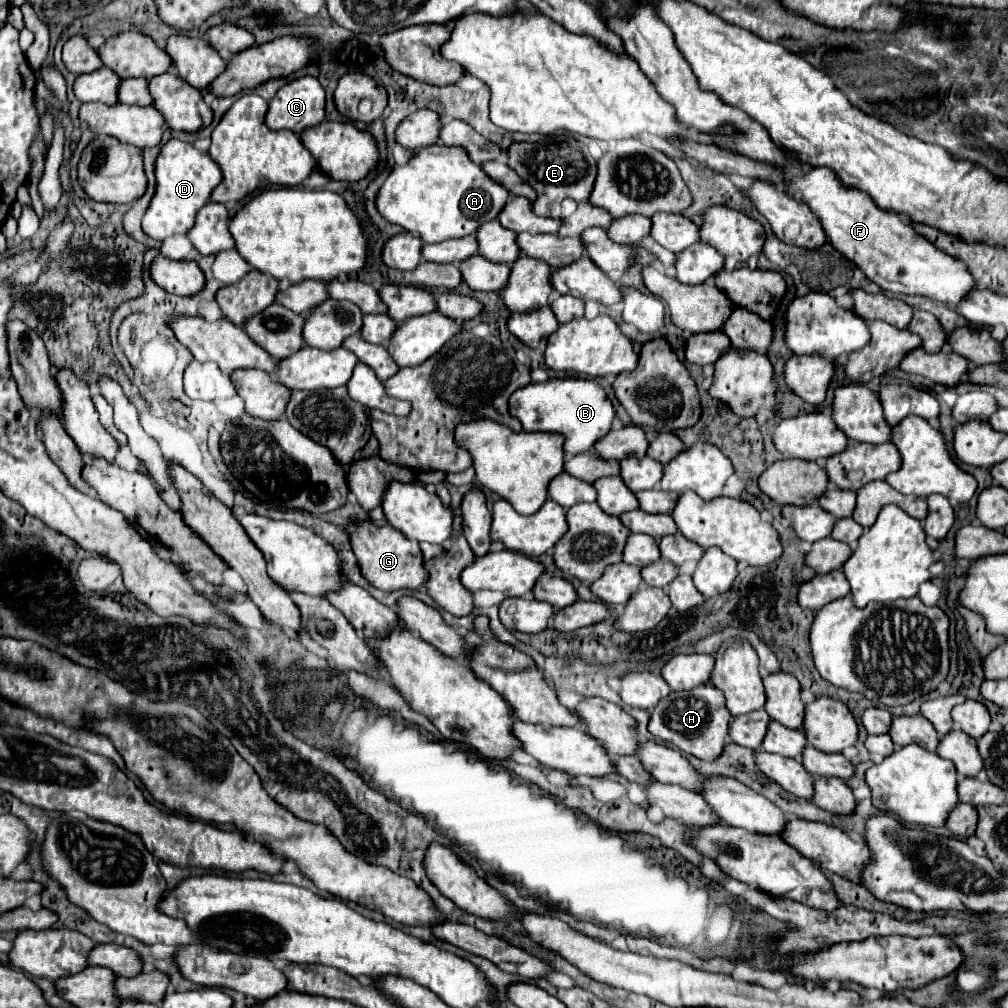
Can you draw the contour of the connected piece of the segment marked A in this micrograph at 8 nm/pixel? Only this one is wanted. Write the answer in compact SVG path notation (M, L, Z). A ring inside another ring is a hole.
M435 144L425 150L419 150L415 158L405 166L393 168L383 188L379 190L377 208L385 220L403 226L411 234L417 234L425 244L437 244L449 238L463 238L475 234L481 224L499 216L509 198L511 192L503 184L491 180L485 170L469 158L465 148L449 148L445 144Z

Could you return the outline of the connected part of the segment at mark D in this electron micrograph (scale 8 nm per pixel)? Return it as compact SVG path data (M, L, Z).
M169 140L161 148L155 174L157 190L149 210L143 216L143 232L153 240L163 242L167 236L187 234L195 226L197 212L211 200L211 192L217 188L223 174L219 164L215 164L209 154L199 152L193 144L181 140Z

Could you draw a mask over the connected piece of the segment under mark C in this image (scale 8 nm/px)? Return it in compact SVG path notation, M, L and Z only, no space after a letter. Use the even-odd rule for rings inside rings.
M313 76L285 84L269 102L267 126L271 130L291 130L301 134L325 120L325 90Z

